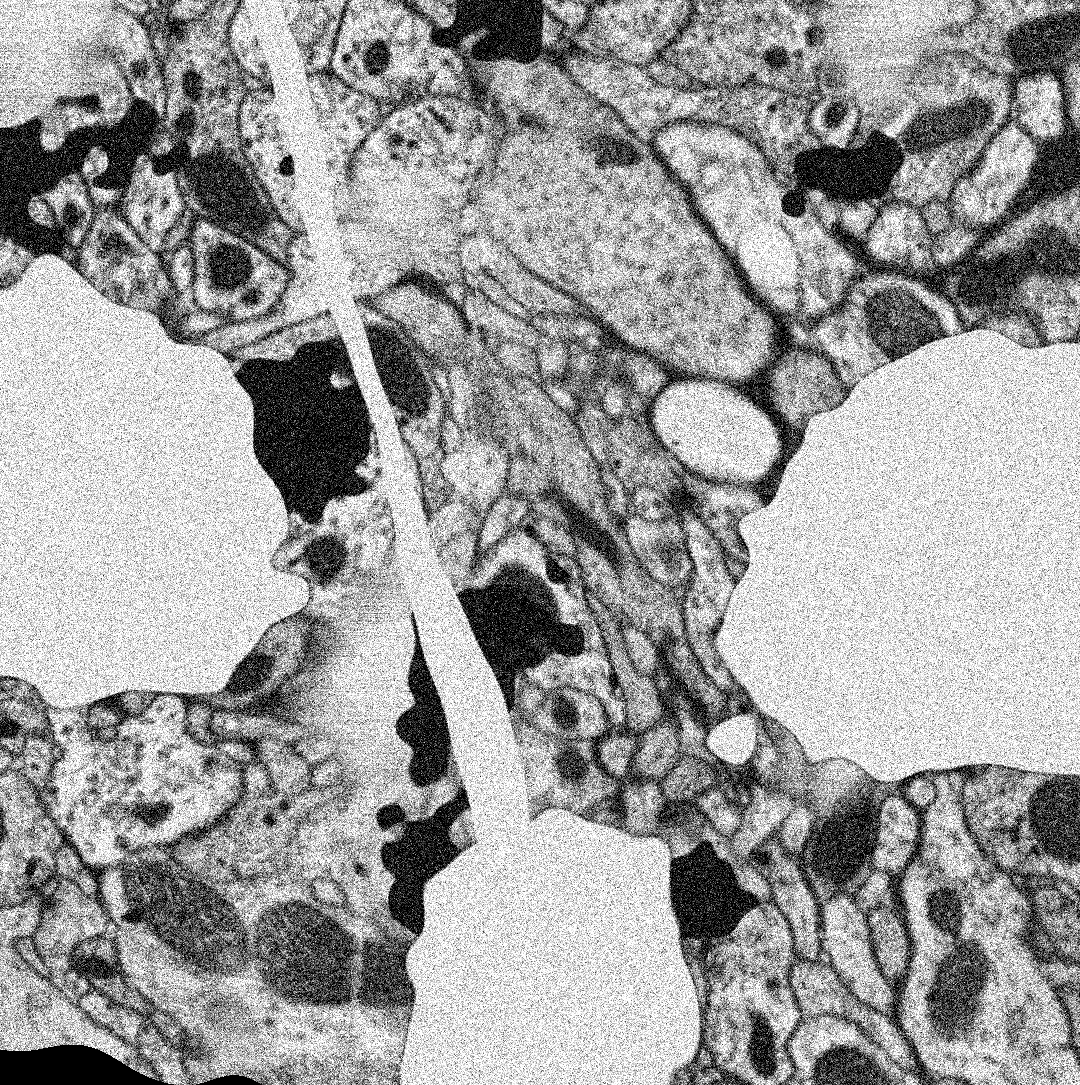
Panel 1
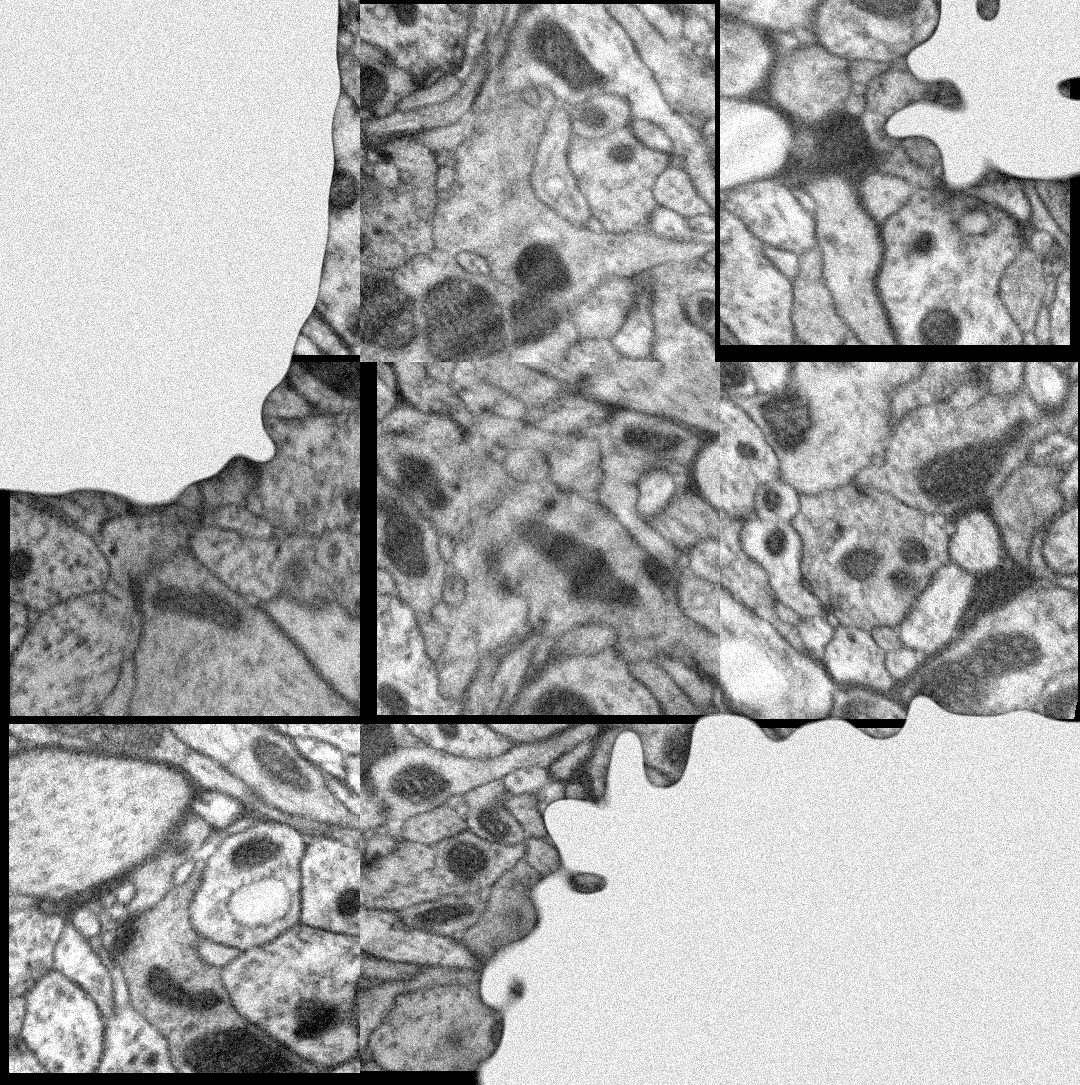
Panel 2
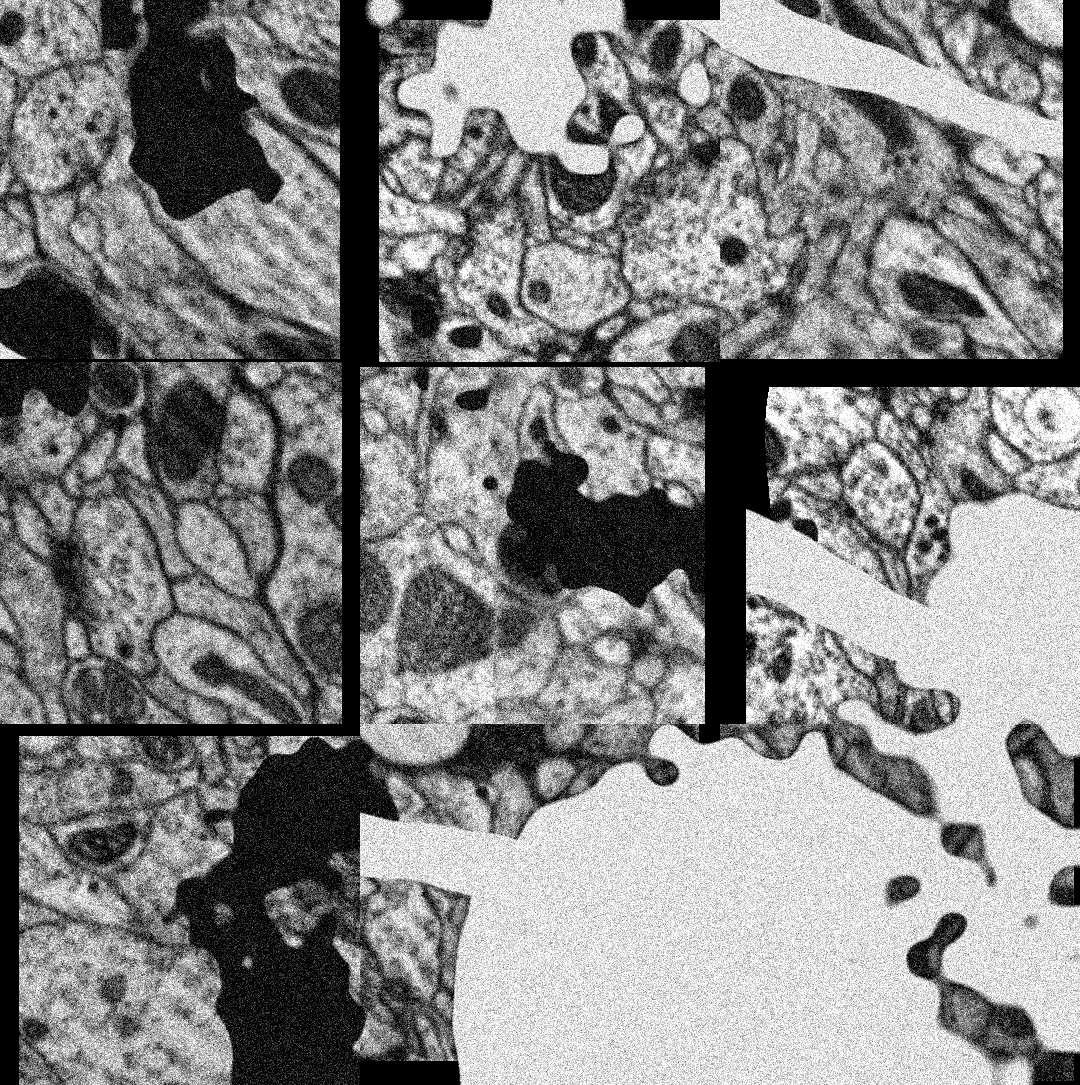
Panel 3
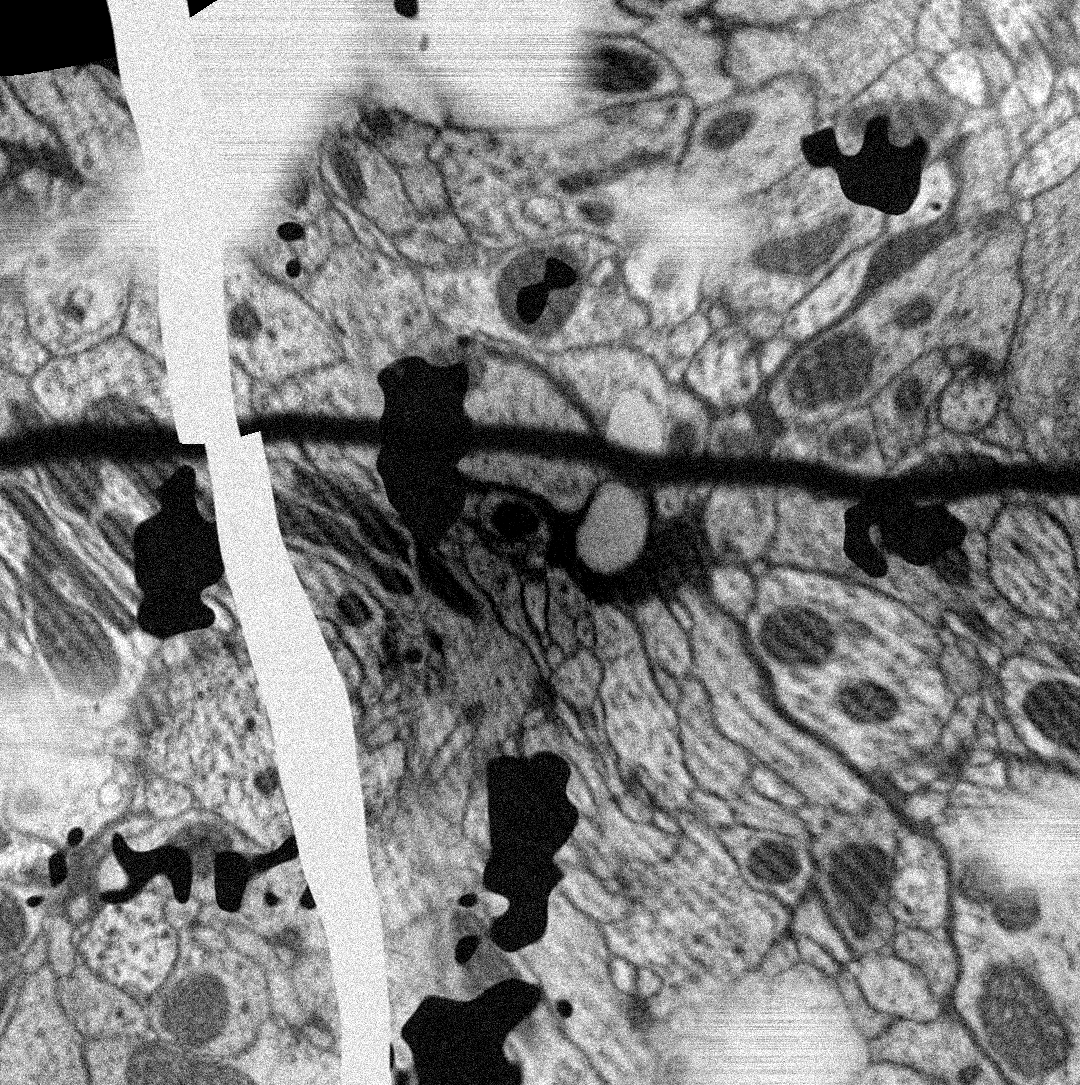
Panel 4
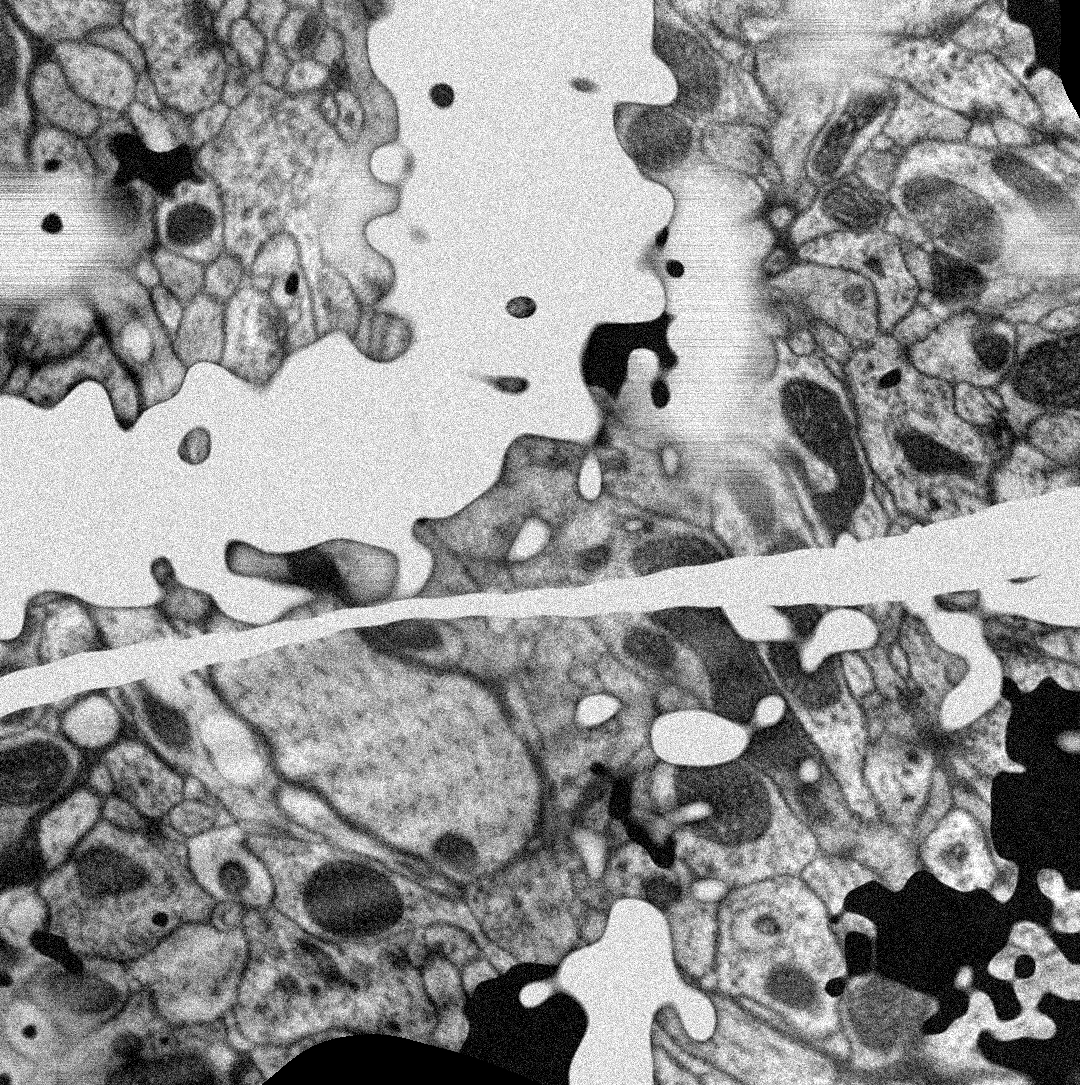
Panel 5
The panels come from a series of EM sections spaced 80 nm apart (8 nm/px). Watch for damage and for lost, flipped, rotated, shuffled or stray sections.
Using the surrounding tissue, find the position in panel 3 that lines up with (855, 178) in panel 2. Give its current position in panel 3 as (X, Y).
(533, 759)

